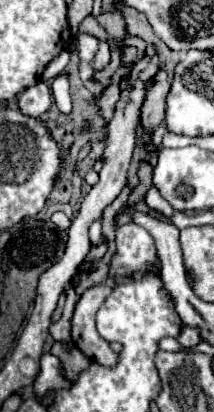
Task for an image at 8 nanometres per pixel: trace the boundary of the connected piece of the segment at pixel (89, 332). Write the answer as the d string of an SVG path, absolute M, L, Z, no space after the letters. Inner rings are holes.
M94 285L86 289L72 317L72 341L90 361L104 367L116 367L116 361L120 361L118 353L110 349L110 343L104 341L96 329L96 311L110 293L112 285Z

